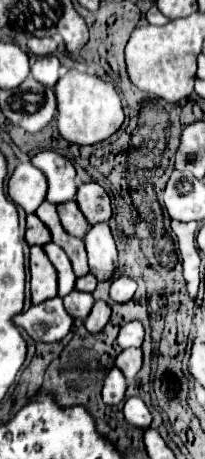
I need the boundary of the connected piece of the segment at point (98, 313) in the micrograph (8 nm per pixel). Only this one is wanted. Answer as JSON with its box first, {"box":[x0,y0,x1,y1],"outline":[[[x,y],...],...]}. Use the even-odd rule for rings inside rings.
{"box":[84,302,112,334],"outline":[[[96,302],[94,308],[92,308],[92,312],[88,314],[88,318],[84,320],[86,330],[92,332],[92,334],[100,332],[100,330],[108,324],[108,320],[110,320],[110,312],[112,312],[112,310],[110,310],[110,306],[108,306],[106,302]]]}

